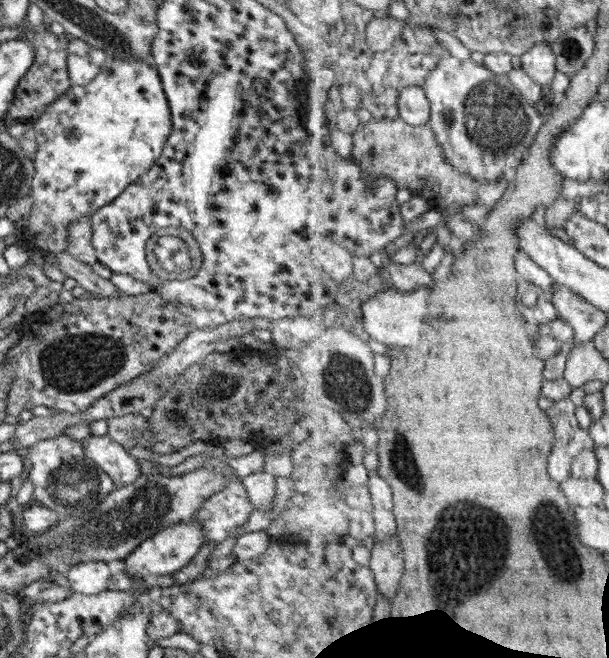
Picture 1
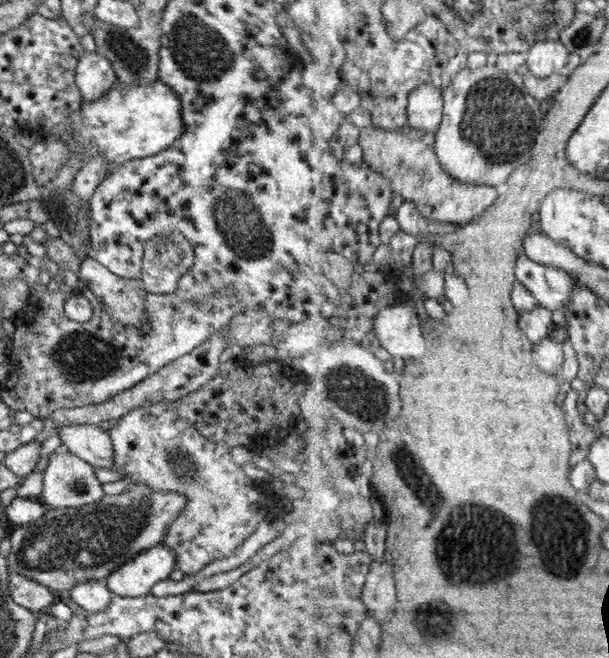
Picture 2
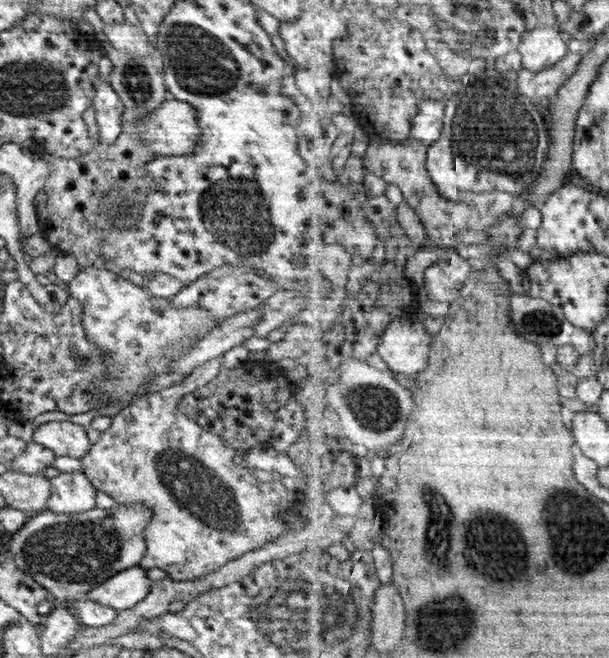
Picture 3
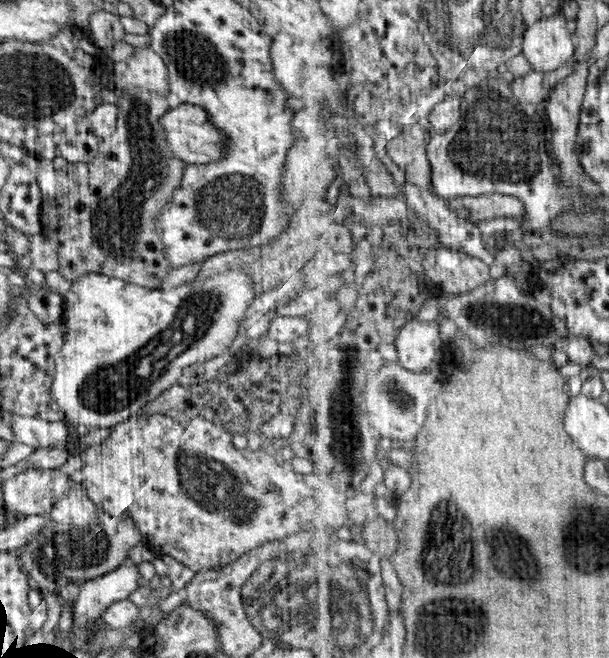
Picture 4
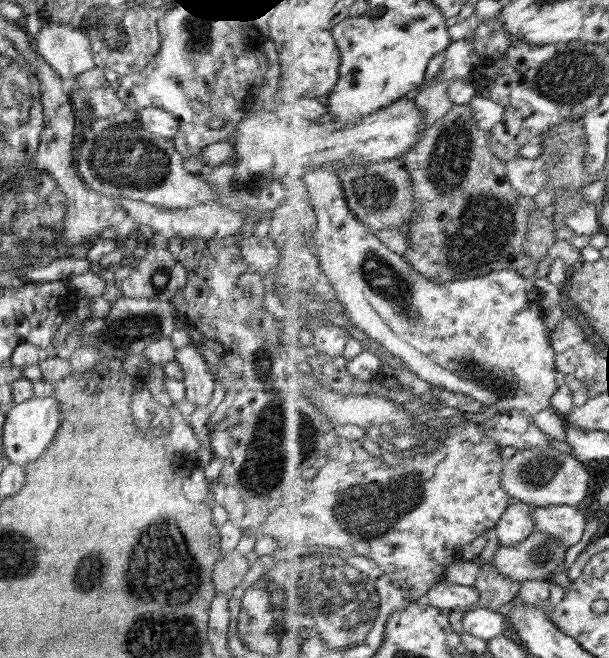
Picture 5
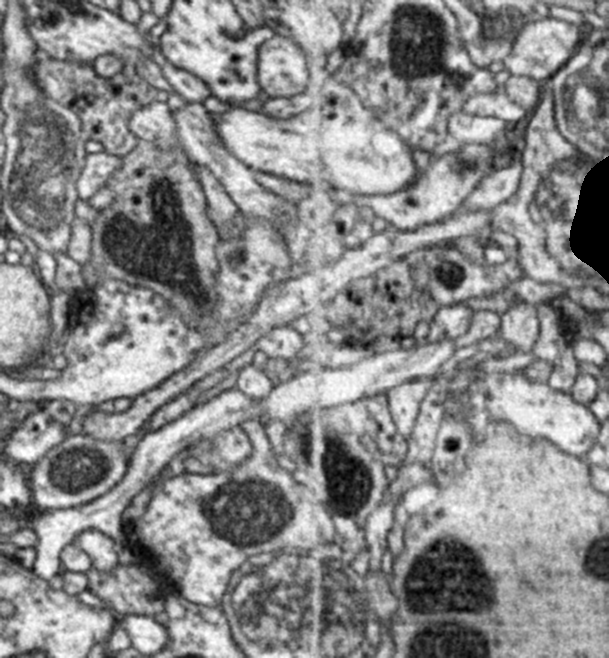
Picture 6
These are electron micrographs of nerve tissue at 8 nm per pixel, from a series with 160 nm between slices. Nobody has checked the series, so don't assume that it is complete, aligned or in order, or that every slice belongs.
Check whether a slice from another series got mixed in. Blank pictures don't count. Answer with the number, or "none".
none

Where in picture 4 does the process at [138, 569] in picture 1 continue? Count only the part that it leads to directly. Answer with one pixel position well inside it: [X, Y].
[94, 595]

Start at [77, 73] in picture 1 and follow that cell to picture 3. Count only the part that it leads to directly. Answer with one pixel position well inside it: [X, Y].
[107, 108]

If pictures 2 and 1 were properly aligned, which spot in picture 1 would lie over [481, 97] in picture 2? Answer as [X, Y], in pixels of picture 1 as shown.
[475, 99]

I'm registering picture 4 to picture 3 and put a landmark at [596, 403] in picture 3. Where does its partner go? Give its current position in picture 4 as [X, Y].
[600, 401]

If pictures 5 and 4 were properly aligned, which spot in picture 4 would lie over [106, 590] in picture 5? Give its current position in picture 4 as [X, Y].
[508, 582]

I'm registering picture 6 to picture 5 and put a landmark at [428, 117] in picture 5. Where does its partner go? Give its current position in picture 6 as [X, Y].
[180, 117]

